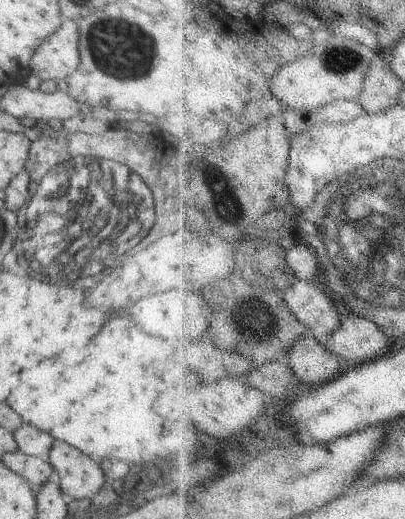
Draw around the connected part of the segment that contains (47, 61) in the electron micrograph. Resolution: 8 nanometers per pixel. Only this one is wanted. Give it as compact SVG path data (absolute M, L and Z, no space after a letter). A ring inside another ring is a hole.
M65 21L53 35L45 39L35 50L35 55L32 55L30 61L31 74L38 75L42 81L45 79L65 81L80 64L79 33L77 31L79 31L77 21Z

